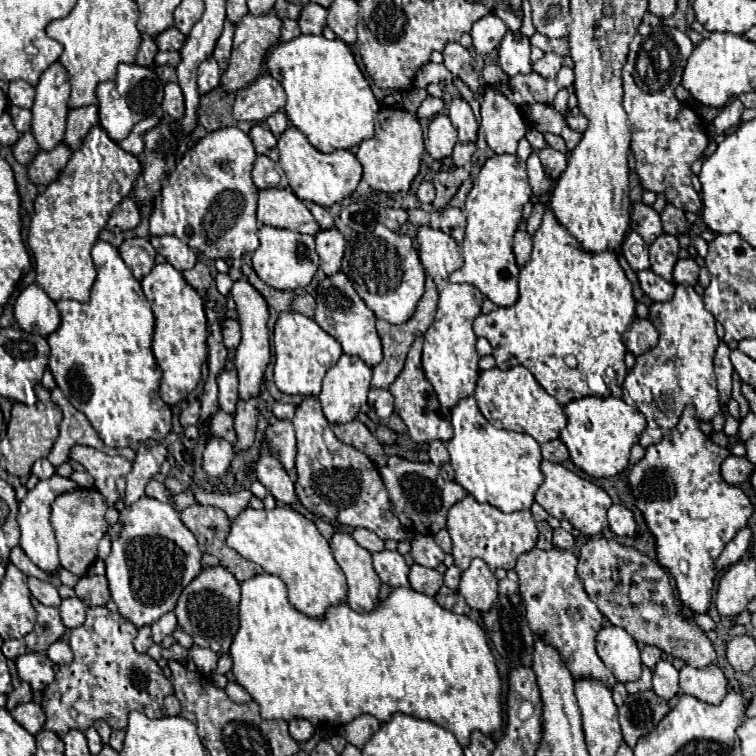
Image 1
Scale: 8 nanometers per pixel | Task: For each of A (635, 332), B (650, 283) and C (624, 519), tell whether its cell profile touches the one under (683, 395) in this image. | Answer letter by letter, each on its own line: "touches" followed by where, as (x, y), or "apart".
A: touches (658, 338)
B: touches (666, 300)
C: apart

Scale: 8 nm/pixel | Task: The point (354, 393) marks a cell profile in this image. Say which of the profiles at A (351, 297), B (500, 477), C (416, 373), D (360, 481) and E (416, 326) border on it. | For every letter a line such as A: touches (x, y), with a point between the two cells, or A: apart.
A: touches (359, 358)
B: apart
C: apart
D: touches (323, 413)
E: touches (371, 377)

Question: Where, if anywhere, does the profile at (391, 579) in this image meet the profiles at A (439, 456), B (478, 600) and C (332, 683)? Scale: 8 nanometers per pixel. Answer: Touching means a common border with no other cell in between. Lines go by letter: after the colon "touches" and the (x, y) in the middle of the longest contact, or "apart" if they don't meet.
A: apart
B: apart
C: touches (401, 586)

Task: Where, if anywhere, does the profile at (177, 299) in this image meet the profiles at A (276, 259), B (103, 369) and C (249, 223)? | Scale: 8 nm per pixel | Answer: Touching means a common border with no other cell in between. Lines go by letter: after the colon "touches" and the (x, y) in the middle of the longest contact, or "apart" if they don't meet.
A: apart
B: touches (151, 345)
C: apart

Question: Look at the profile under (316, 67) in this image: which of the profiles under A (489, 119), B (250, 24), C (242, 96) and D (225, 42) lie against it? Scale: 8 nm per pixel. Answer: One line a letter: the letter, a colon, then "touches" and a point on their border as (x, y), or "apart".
A: apart
B: touches (270, 49)
C: touches (281, 86)
D: apart

